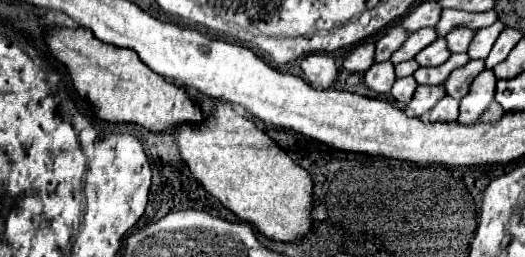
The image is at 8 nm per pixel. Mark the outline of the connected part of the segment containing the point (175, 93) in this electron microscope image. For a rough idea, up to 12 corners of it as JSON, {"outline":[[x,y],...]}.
{"outline":[[86,29],[46,43],[100,119],[202,121],[184,87]]}

